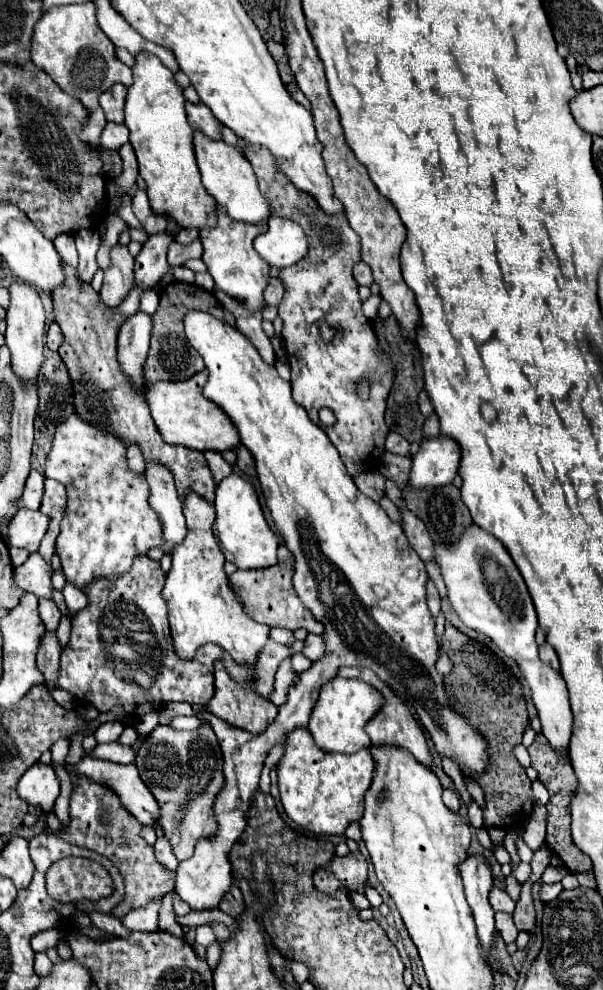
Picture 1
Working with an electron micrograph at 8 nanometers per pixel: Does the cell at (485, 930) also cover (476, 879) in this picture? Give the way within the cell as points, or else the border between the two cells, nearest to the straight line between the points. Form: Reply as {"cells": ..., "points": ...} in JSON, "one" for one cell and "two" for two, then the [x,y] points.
{"cells":"one","points":[[473,896]]}

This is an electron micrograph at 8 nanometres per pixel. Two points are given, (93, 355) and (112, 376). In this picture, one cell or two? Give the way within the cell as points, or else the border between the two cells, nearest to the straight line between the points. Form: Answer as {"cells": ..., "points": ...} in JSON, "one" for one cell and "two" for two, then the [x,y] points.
{"cells":"one","points":[[106,369]]}

